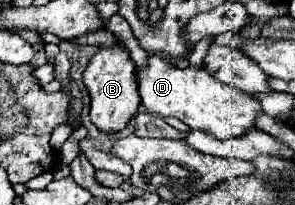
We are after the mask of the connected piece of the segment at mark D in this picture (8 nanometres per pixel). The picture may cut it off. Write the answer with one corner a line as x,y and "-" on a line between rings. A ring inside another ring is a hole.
148,56
148,66
138,74
138,90
142,104
148,112
162,118
174,116
188,124
192,130
202,130
218,140
242,138
252,128
256,128
256,118
262,114
262,104
252,94
234,90
224,82
218,82
208,70
190,66
186,70
174,68
156,56

